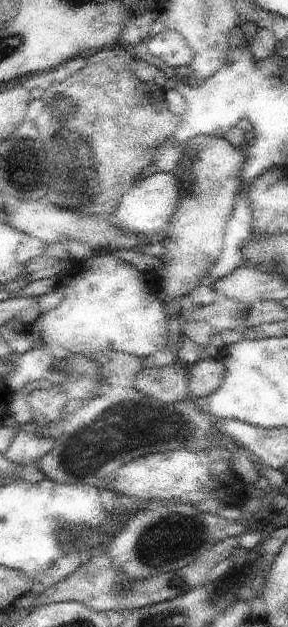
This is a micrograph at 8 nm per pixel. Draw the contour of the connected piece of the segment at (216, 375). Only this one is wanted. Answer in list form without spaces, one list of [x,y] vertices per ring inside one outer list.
[[[203,358],[189,367],[190,393],[194,400],[203,402],[223,384],[225,365],[219,358]]]

